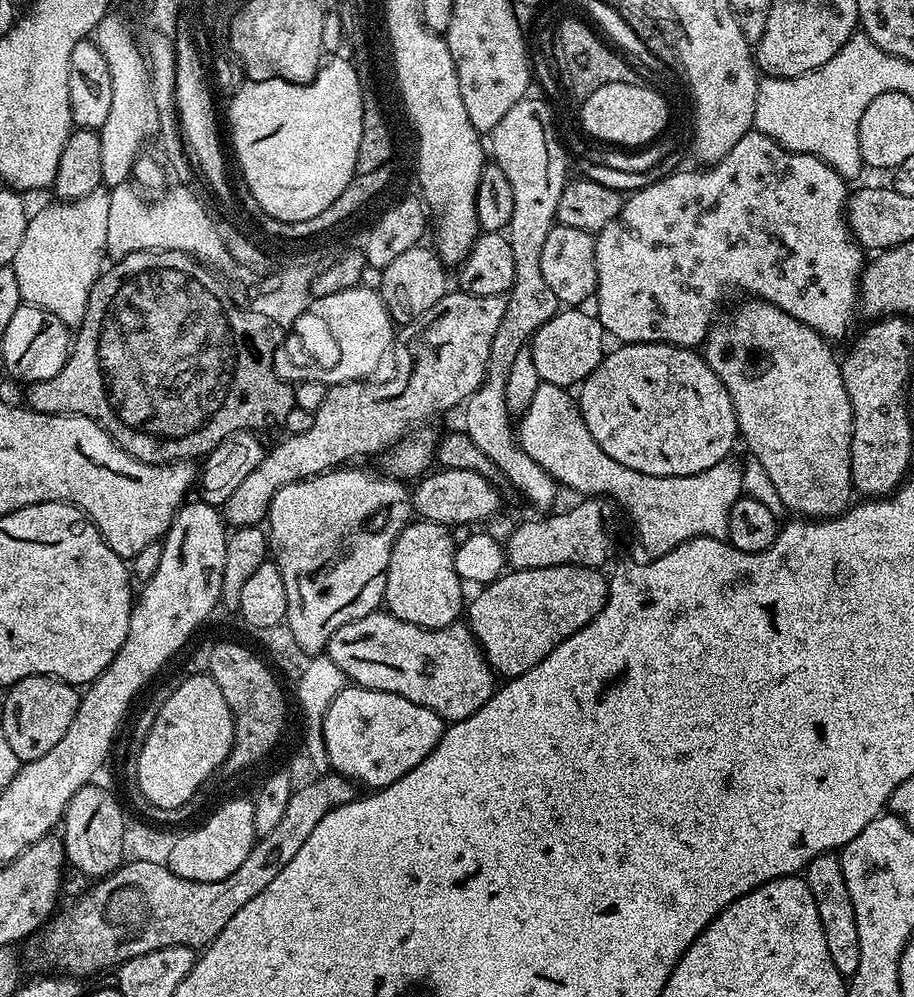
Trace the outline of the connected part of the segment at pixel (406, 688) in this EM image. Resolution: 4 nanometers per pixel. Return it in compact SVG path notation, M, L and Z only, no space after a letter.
M377 610L338 626L330 638L326 655L343 670L345 677L353 685L362 688L373 688L379 692L398 694L418 706L434 710L445 722L465 720L474 714L492 697L498 687L498 677L488 664L480 643L468 628L467 623L457 622L445 628L423 628L410 622L394 618L387 610Z

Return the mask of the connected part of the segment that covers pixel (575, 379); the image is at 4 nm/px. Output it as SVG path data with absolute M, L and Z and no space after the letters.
M576 306L565 307L533 334L530 347L534 358L534 370L538 370L538 378L543 383L571 389L583 384L584 379L604 361L604 327L593 313L591 316L584 311L588 310L581 310Z

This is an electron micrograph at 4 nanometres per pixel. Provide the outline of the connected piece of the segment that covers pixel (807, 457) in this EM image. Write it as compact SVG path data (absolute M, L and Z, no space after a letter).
M755 298L745 299L745 304L740 304L728 317L725 318L724 324L721 322L713 323L708 339L702 345L702 355L705 362L718 374L722 386L732 399L732 405L736 411L736 426L738 429L739 439L745 444L747 451L758 461L766 470L766 475L770 477L770 482L782 498L785 509L789 513L795 514L800 518L810 520L831 520L834 516L840 516L843 512L848 511L854 500L854 489L852 487L852 471L850 470L850 446L852 445L852 403L850 394L846 394L846 382L842 378L840 369L840 360L838 356L832 353L833 345L825 340L823 336L818 335L813 328L798 322L790 314L786 314L781 308L774 304L767 304L764 300Z

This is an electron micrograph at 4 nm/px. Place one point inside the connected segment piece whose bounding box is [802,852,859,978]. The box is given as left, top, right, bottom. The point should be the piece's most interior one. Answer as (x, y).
(823, 874)

